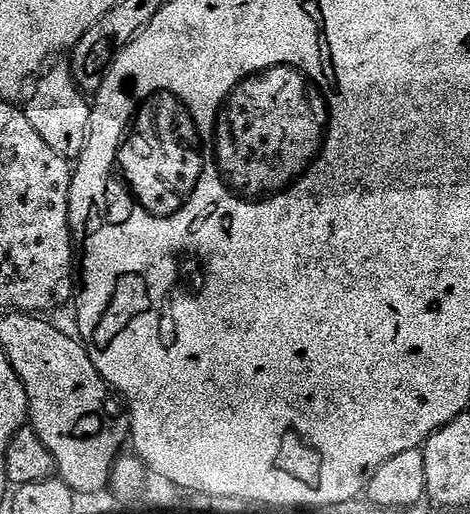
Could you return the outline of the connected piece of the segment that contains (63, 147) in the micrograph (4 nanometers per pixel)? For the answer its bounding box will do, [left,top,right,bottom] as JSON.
[25,65,92,160]

